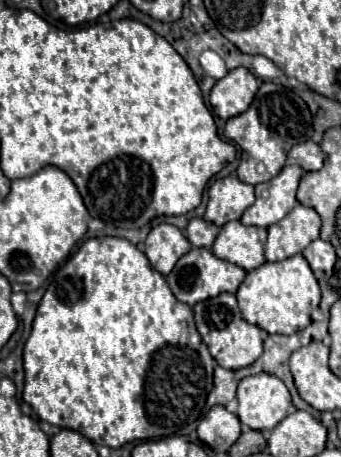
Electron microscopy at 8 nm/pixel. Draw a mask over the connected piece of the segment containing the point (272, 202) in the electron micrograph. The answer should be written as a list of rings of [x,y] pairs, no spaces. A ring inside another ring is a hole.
[[[289,165],[271,181],[255,185],[255,203],[243,213],[241,223],[269,227],[283,219],[297,205],[295,191],[301,175],[303,169],[299,165]]]

